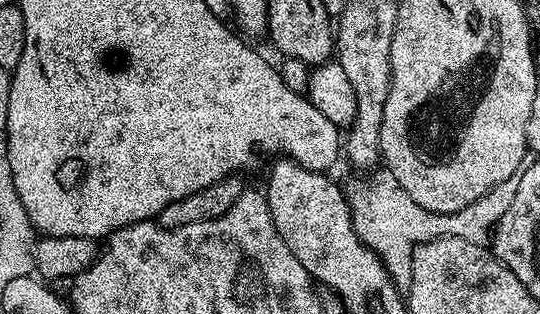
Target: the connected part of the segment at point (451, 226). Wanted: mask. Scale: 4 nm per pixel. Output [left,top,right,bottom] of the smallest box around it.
[349,172,519,291]

